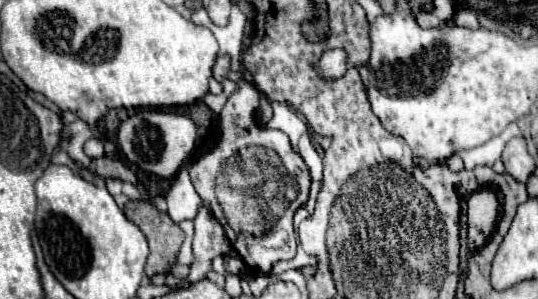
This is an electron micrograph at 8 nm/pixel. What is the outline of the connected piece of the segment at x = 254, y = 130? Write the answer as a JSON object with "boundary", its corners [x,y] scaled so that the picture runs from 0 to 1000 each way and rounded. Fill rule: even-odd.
{"boundary":[[[446,268],[435,314],[424,328],[420,355],[413,361],[405,388],[409,415],[409,475],[398,502],[379,515],[357,562],[353,589],[361,609],[361,589],[401,589],[401,662],[409,689],[416,696],[416,722],[424,749],[439,749],[442,776],[454,789],[454,809],[461,823],[461,843],[468,870],[476,876],[480,903],[487,916],[498,916],[506,883],[517,870],[539,870],[550,843],[550,789],[543,763],[543,722],[546,709],[572,669],[576,635],[576,575],[558,528],[554,508],[543,502],[539,468],[520,435],[502,435],[494,421],[483,421],[468,381],[480,368],[480,301],[457,274]]]}

